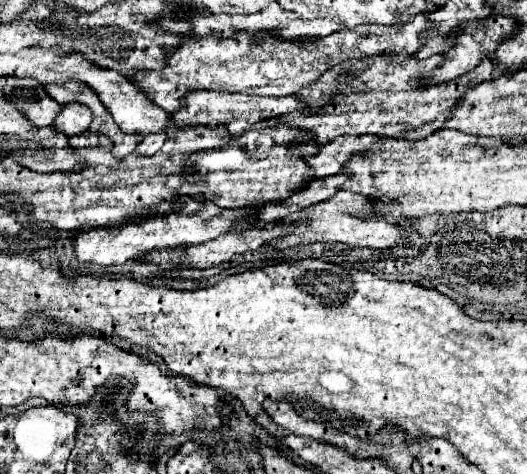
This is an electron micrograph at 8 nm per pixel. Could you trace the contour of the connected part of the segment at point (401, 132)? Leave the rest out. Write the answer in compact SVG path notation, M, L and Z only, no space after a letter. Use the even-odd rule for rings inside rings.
M378 55L372 57L368 63L356 61L344 69L332 69L324 73L318 81L308 87L302 87L296 93L296 99L306 103L306 109L294 111L284 117L274 117L262 121L256 127L274 127L276 123L288 123L288 127L310 131L318 145L326 145L334 137L344 135L376 135L376 137L392 137L392 139L424 139L440 129L452 115L452 107L460 103L470 87L480 85L482 81L492 79L492 61L482 59L482 63L472 69L470 73L456 77L442 85L424 87L418 83L420 77L430 73L436 65L440 65L442 55L434 55L430 59L400 59L400 57L386 57ZM338 77L352 79L352 83L338 81Z

